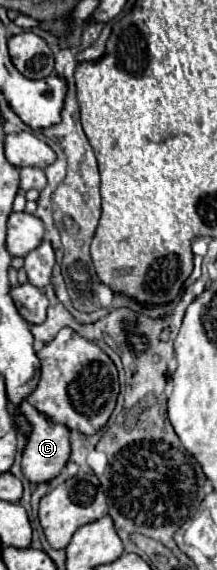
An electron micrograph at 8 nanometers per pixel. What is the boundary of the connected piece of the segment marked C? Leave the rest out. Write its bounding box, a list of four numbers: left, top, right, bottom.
[21,401,71,483]

